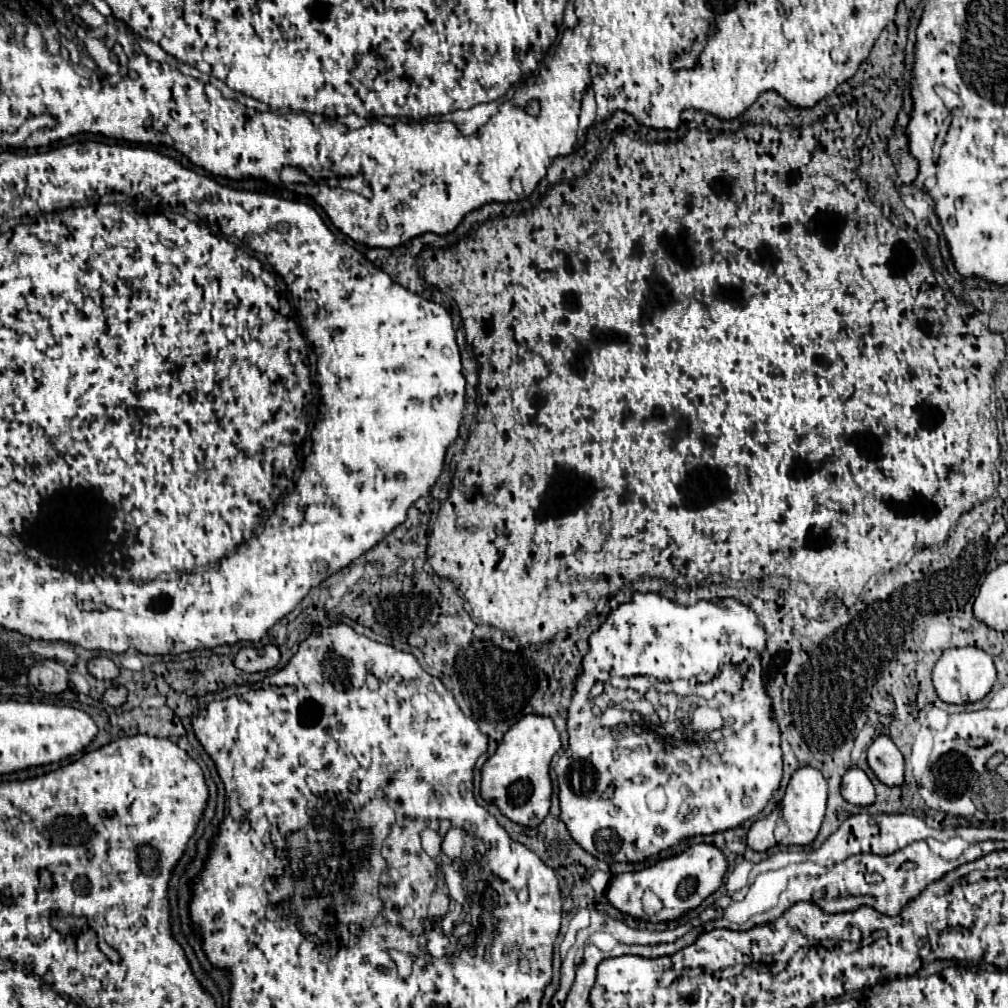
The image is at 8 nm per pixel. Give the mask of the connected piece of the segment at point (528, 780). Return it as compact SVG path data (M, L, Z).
M526 715L512 725L500 741L496 753L482 765L480 795L486 803L494 803L502 815L524 827L538 827L550 811L552 783L548 767L560 749L560 737L550 717Z

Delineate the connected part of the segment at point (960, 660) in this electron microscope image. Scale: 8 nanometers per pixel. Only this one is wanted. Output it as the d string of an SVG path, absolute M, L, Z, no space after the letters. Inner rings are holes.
M976 647L948 649L938 659L938 663L932 671L932 681L934 681L934 689L936 689L938 697L944 703L964 705L964 703L980 701L992 689L992 685L996 681L996 669L994 669L992 657L988 653L984 653L982 649L976 649Z

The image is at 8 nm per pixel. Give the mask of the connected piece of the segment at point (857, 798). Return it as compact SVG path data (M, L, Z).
M854 767L842 779L842 797L852 805L868 807L876 801L876 791L868 775L862 769Z

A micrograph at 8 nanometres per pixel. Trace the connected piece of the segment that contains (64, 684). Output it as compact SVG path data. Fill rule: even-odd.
M38 661L30 673L28 673L30 683L44 693L62 693L68 689L68 671L62 663L58 661Z

